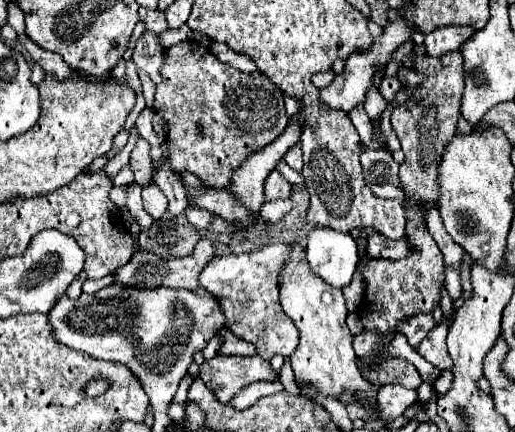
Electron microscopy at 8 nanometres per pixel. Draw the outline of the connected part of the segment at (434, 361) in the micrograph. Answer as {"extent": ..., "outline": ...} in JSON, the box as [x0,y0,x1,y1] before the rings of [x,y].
{"extent":[417,315,453,371],"outline":[[[453,315],[451,317],[443,317],[443,321],[439,325],[435,325],[429,335],[417,345],[417,353],[429,361],[431,365],[435,365],[439,371],[451,371],[453,367],[453,361],[449,357],[449,351],[445,347],[445,337],[447,337],[447,331],[453,323]]]}

